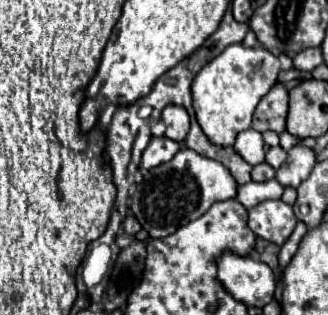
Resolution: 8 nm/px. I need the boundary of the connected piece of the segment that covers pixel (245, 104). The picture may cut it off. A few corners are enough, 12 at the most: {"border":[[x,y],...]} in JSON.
{"border":[[232,44],[196,74],[212,144],[234,146],[276,84],[268,50]]}

